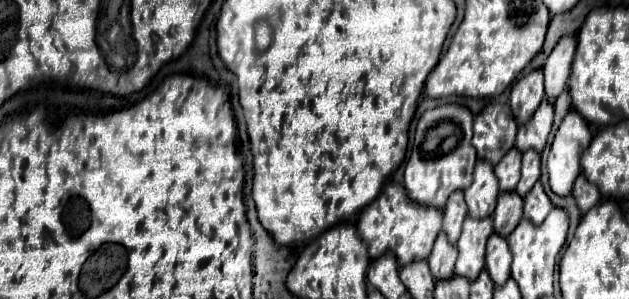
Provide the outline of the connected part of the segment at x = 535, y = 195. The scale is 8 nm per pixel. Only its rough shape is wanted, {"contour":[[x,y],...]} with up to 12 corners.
{"contour":[[542,184],[524,198],[524,218],[538,226],[546,220],[552,202]]}

